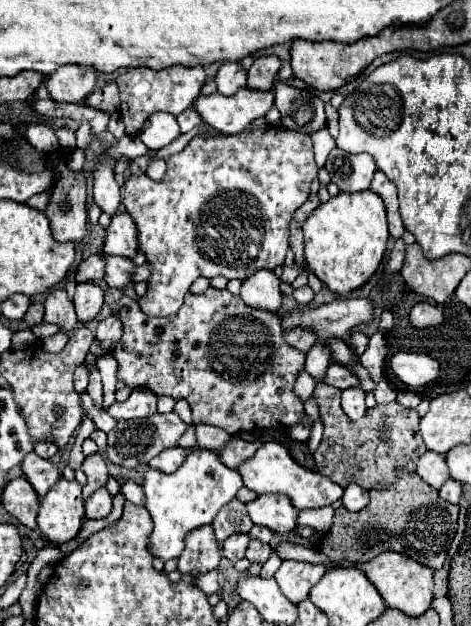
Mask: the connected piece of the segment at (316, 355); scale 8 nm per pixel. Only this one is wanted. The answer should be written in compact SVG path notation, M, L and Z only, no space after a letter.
M317 340L315 342L315 346L309 350L309 354L307 354L307 362L305 362L305 370L317 380L317 382L321 382L319 378L321 378L321 374L327 370L325 366L329 366L331 364L331 360L329 360L329 348L321 342L321 340Z

